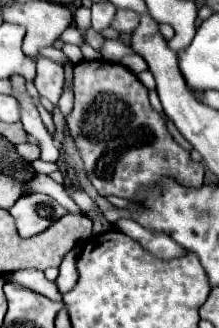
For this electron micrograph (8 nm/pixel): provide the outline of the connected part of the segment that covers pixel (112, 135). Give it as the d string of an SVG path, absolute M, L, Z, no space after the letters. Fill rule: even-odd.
M81 61L73 67L73 87L75 87L75 105L73 111L65 117L67 131L71 139L77 143L83 163L97 165L97 179L107 179L107 195L117 195L123 199L131 199L141 191L153 185L161 173L169 173L179 179L183 185L199 187L203 183L203 163L195 163L167 131L163 117L149 105L147 89L139 83L139 79L119 63L109 61Z

